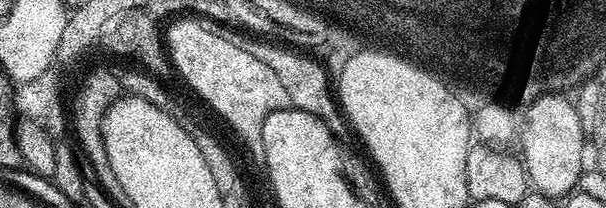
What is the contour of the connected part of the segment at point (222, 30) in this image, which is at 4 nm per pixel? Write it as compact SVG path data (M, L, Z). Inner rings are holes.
M203 18L201 22L203 27L207 28L208 31L215 32L216 35L221 36L228 43L243 48L245 52L249 52L256 59L271 67L272 71L279 76L280 83L287 90L291 106L295 109L304 110L305 113L316 115L329 127L336 141L345 143L349 137L352 137L352 129L349 122L338 106L337 100L335 98L334 100L332 99L332 93L327 83L327 75L329 76L329 74L327 68L321 62L319 64L316 60L286 47L256 37L250 37L244 33L246 32L245 30L229 26L225 23L219 23L214 19Z

